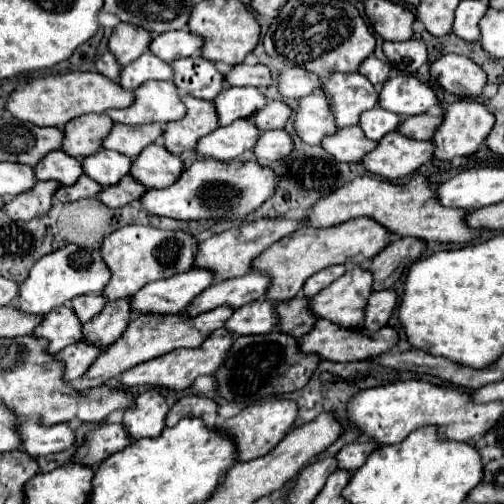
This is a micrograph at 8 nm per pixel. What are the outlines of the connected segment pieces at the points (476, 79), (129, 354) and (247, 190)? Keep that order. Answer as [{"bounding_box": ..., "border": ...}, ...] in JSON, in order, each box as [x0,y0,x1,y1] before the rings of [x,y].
[{"bounding_box":[429,55,487,99],"border":[[[443,55],[429,67],[429,73],[445,91],[469,99],[479,97],[487,81],[485,71],[463,55]]]},{"bounding_box":[73,307,231,391],"border":[[[217,307],[217,309],[211,309],[211,311],[205,311],[205,313],[199,313],[197,317],[189,317],[187,313],[175,313],[175,315],[159,315],[159,313],[143,313],[143,315],[137,315],[127,331],[107,347],[107,351],[103,351],[95,363],[89,367],[89,371],[73,385],[77,391],[85,391],[85,389],[91,389],[91,387],[99,387],[103,385],[105,381],[109,381],[111,377],[117,377],[121,375],[123,371],[143,363],[143,361],[149,361],[149,359],[155,359],[155,357],[161,357],[169,351],[175,351],[175,349],[195,349],[195,347],[201,347],[203,345],[203,339],[207,339],[207,335],[211,335],[211,331],[217,331],[219,327],[223,327],[223,319],[227,319],[227,315],[231,315],[231,307]]]},{"bounding_box":[139,159,277,221],"border":[[[215,159],[195,161],[185,169],[179,179],[165,189],[147,189],[139,199],[143,209],[151,215],[197,221],[197,219],[243,219],[253,213],[265,199],[273,195],[277,187],[277,175],[271,167],[263,167],[255,161],[221,163]]]}]

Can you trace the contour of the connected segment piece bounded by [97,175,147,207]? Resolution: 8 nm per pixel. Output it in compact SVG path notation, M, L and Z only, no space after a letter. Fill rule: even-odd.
M125 175L119 183L115 183L115 187L103 187L103 191L97 195L97 199L107 203L107 207L125 207L127 203L137 201L145 189L147 189L145 185L141 185L135 179L129 179L129 175Z

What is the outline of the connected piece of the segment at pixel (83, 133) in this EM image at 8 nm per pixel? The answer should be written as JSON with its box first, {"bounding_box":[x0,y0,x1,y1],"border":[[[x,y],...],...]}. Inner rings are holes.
{"bounding_box":[63,115,113,159],"border":[[[83,115],[79,119],[71,119],[63,127],[63,151],[75,159],[83,159],[95,151],[99,151],[103,137],[111,131],[113,121],[105,115]]]}

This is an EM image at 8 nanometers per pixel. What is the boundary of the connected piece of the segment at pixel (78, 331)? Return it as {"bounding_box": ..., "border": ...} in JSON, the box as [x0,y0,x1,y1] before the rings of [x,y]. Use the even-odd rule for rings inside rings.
{"bounding_box":[33,307,83,353],"border":[[[55,307],[45,315],[45,321],[33,331],[35,337],[45,337],[49,341],[49,351],[57,353],[63,347],[79,341],[79,335],[83,335],[83,327],[79,317],[75,317],[75,311],[71,307]]]}

